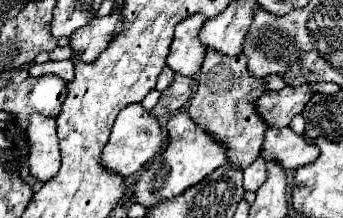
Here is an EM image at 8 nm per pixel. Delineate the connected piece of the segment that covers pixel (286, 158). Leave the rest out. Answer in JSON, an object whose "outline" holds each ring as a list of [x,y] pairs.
{"outline":[[[268,128],[260,154],[266,160],[278,160],[286,170],[294,170],[314,162],[320,148],[290,128]]]}

